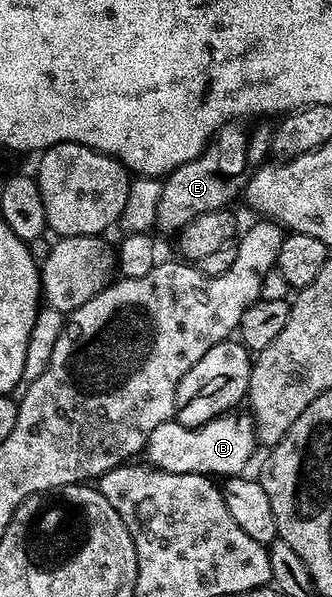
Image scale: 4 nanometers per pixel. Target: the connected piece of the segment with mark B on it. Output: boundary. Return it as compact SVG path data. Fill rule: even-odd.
M231 411L195 429L184 427L173 419L160 423L146 440L144 457L153 468L169 473L205 473L225 479L245 470L242 468L249 463L254 449L254 418L246 411Z

